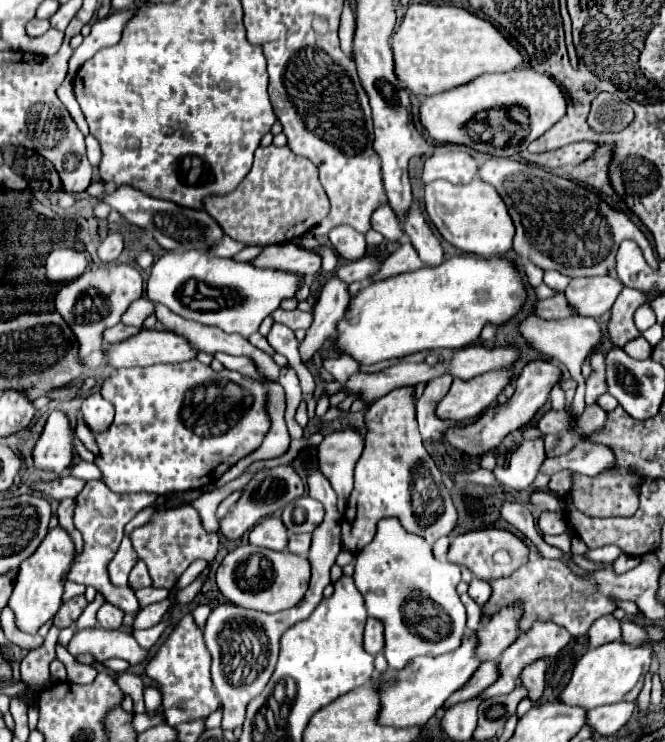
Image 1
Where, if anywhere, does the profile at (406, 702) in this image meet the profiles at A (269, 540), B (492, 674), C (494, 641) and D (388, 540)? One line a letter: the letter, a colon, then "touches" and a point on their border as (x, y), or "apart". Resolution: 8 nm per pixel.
A: apart
B: touches (464, 685)
C: touches (477, 647)
D: touches (431, 656)

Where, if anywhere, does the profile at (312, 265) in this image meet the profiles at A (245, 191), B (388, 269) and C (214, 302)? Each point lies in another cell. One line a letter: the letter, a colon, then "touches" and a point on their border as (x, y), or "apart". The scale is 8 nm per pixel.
A: touches (277, 243)
B: apart
C: touches (280, 268)

